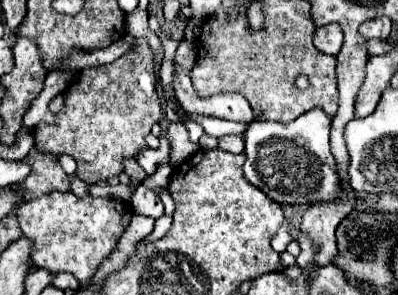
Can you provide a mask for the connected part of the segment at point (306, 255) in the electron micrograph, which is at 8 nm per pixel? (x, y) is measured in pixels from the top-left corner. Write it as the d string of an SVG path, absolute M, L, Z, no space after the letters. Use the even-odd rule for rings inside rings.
M300 234L300 238L298 238L298 242L300 242L300 248L302 248L302 252L300 252L300 256L296 258L296 264L300 266L300 268L310 268L310 264L314 264L312 262L312 244L310 244L310 240L304 236L304 234Z

